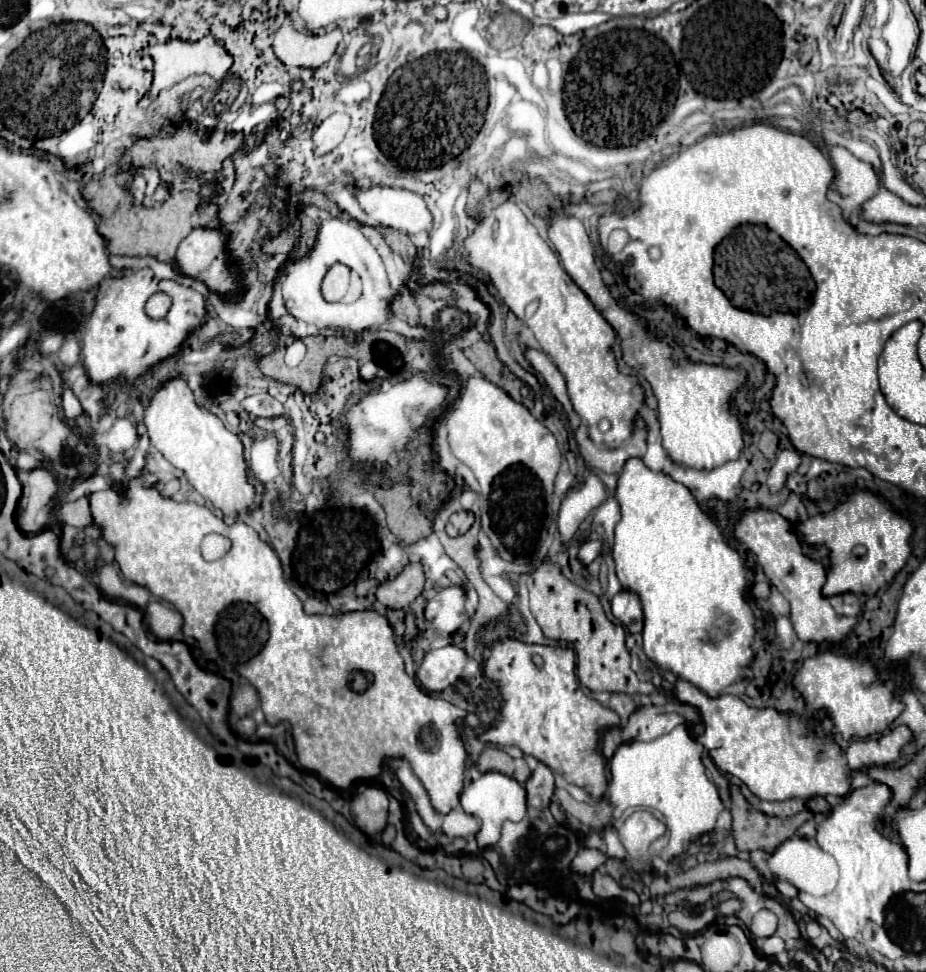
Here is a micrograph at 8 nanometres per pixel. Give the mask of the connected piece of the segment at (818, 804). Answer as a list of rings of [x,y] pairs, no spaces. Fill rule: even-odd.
[[[820,796],[810,798],[810,800],[806,802],[806,808],[808,808],[810,812],[814,812],[814,814],[828,814],[828,812],[830,812],[828,802],[826,802],[824,798],[820,798]]]

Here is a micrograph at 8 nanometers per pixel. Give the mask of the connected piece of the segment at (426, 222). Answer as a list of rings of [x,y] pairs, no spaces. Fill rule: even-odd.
[[[368,186],[354,188],[354,192],[362,210],[380,226],[390,226],[406,234],[416,234],[420,230],[428,230],[432,224],[432,214],[428,212],[424,198],[410,190]]]

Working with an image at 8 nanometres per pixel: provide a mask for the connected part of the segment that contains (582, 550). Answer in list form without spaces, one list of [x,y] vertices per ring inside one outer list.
[[[586,540],[586,542],[580,544],[580,548],[576,552],[576,558],[582,560],[582,564],[586,566],[592,560],[600,558],[600,554],[602,554],[602,542],[600,540]]]

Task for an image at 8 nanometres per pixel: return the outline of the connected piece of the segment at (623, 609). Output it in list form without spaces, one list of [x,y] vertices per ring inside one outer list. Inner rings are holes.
[[[620,590],[612,598],[612,614],[630,634],[642,632],[644,614],[642,614],[642,604],[640,604],[638,594],[634,594],[630,590]]]

